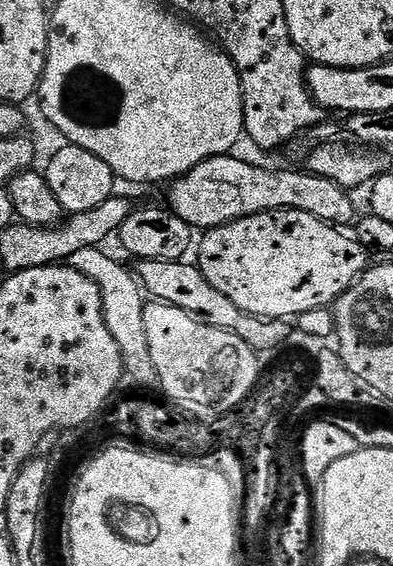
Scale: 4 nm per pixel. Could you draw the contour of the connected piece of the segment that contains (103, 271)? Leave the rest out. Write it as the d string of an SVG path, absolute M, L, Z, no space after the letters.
M87 246L76 252L69 259L69 265L82 272L88 278L98 284L101 296L103 296L103 314L107 328L117 340L119 350L123 354L124 371L142 386L154 386L158 384L157 369L150 355L150 346L147 343L144 308L146 298L139 279L126 267L116 262L112 257L104 253L103 249L95 246Z

